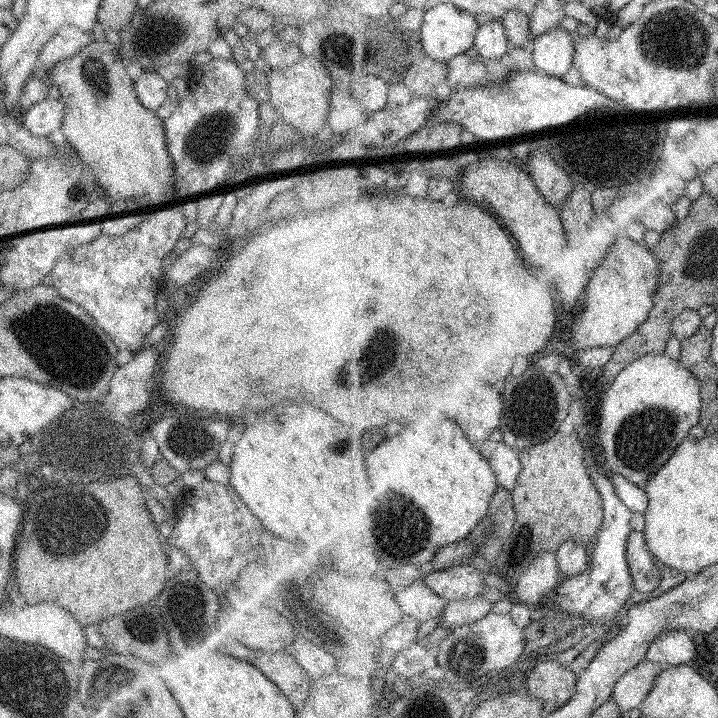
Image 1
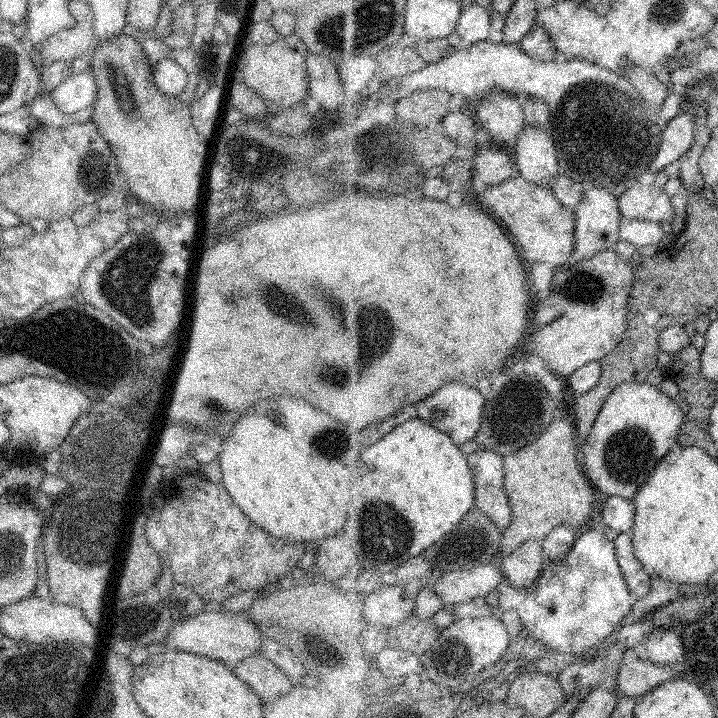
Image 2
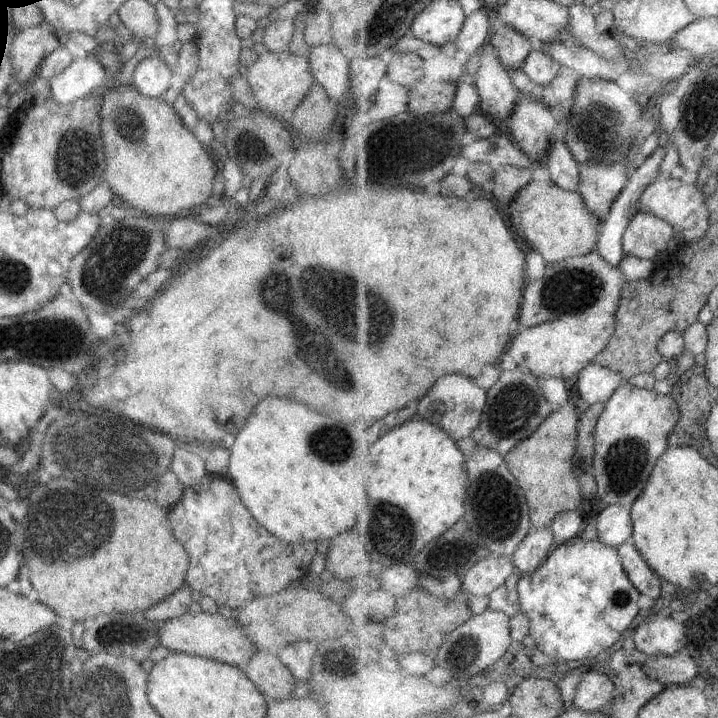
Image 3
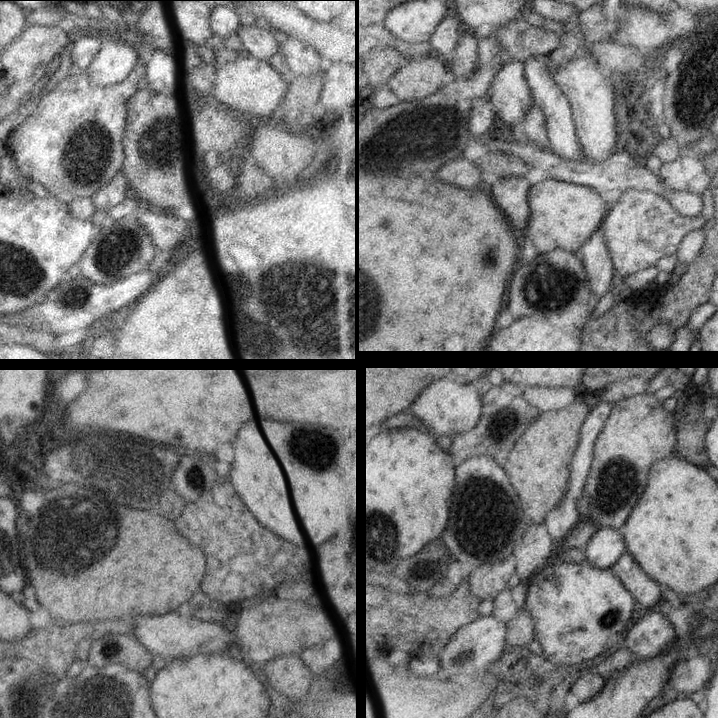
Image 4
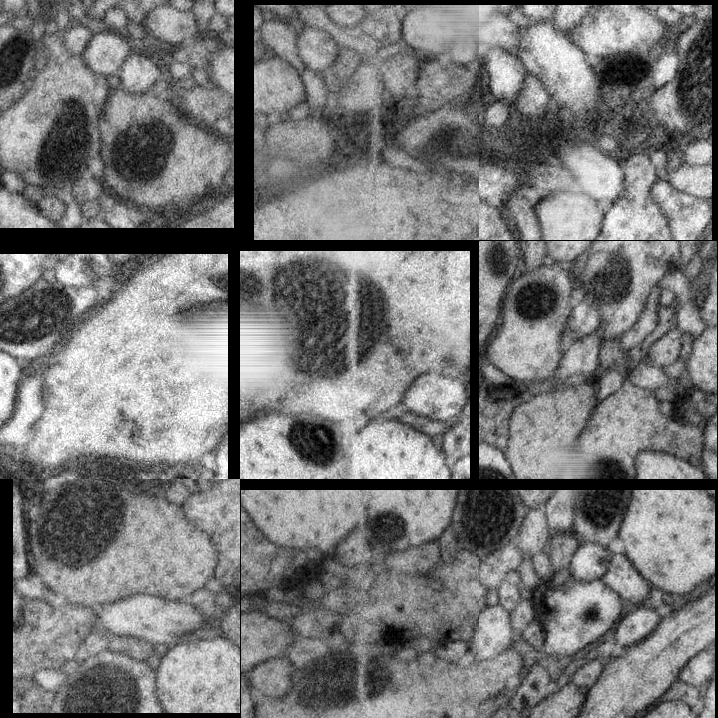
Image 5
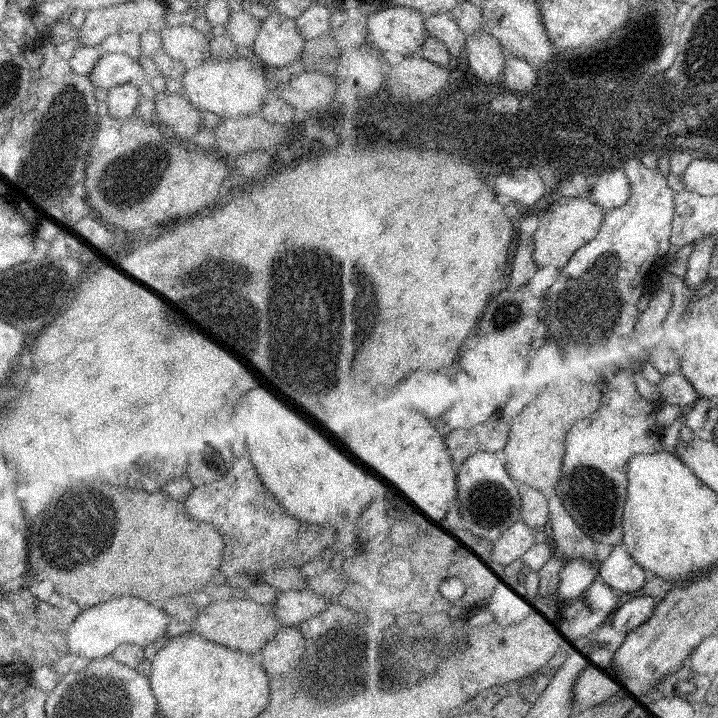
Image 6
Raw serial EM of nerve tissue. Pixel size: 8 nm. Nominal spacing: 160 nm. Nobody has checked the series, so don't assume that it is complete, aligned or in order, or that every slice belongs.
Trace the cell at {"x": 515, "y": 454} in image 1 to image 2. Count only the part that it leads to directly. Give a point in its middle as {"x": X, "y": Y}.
{"x": 489, "y": 468}

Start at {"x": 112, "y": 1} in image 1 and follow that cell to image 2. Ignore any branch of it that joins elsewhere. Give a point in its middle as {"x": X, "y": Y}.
{"x": 143, "y": 7}

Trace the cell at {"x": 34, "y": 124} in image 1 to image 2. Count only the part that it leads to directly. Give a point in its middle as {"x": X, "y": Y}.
{"x": 76, "y": 92}

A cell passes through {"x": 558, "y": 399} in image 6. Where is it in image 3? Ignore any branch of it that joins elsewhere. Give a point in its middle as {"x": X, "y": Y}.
{"x": 544, "y": 465}

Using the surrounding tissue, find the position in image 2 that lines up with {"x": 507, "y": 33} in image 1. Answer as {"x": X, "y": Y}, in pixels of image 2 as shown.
{"x": 499, "y": 11}

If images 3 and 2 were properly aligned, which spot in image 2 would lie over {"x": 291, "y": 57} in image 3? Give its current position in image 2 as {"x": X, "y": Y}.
{"x": 276, "y": 53}

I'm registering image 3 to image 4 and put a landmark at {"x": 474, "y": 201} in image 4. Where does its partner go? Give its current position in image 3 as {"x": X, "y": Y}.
{"x": 484, "y": 207}

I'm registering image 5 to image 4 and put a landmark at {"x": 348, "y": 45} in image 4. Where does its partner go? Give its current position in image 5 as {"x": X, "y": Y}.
{"x": 378, "y": 46}

